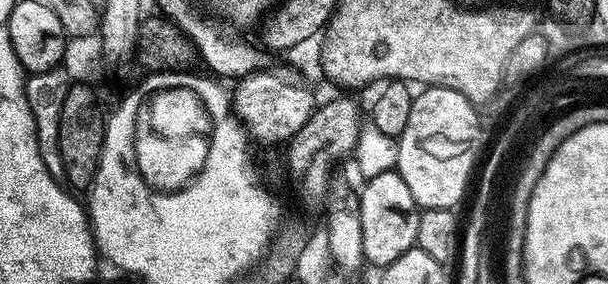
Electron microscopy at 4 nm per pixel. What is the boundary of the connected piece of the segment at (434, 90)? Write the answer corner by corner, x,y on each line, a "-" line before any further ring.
427,85
420,91
412,101
409,121
397,138
397,170
420,208
455,209
467,191
471,170
476,170
475,158
483,143
478,110
476,104
453,89

